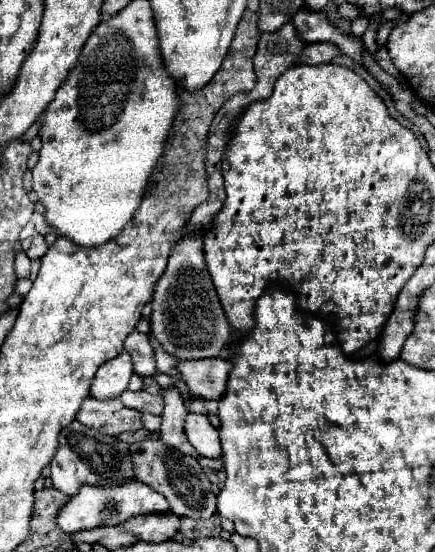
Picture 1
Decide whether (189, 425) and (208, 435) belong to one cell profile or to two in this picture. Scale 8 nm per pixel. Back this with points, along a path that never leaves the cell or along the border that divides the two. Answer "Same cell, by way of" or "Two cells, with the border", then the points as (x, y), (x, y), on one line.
Same cell, by way of (198, 427)

